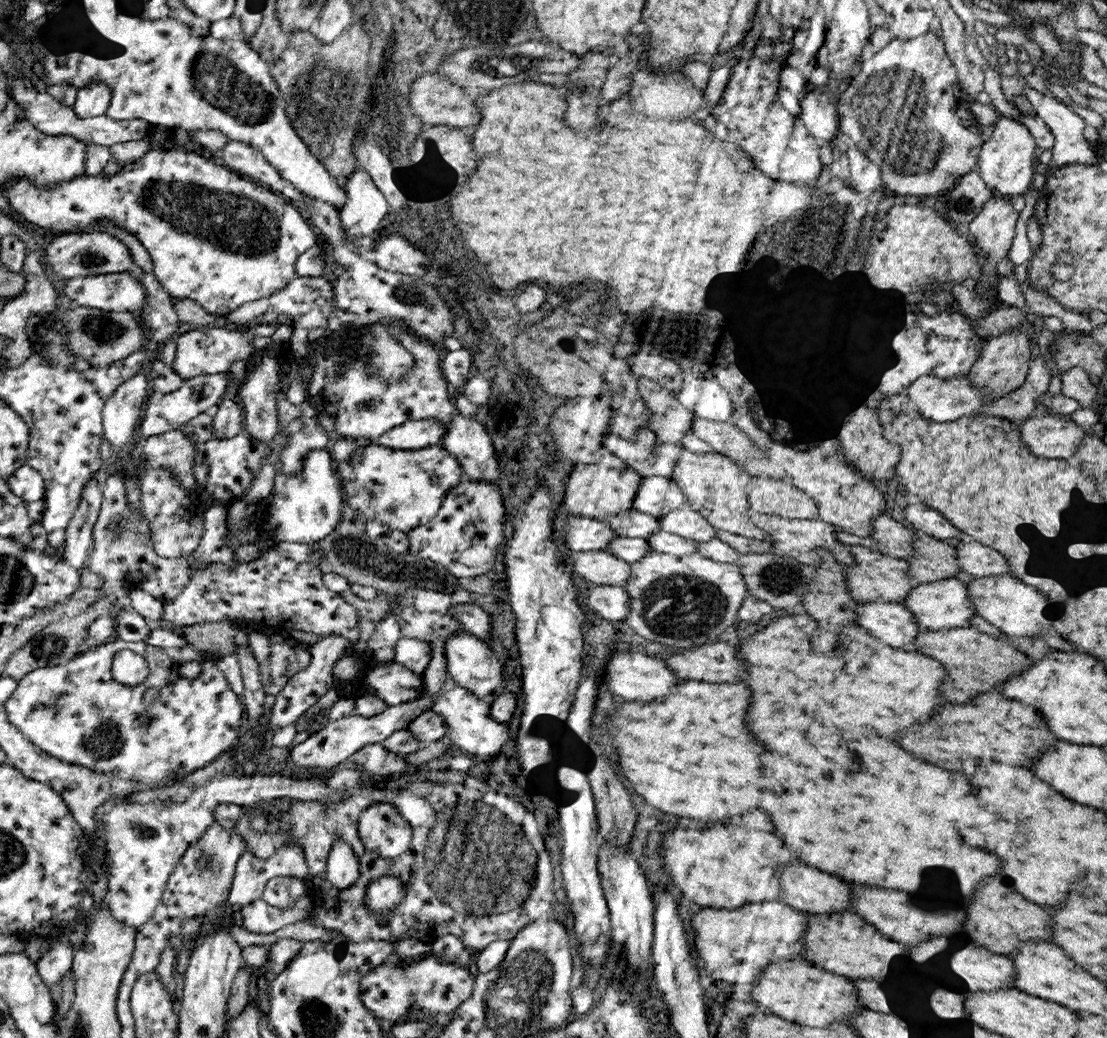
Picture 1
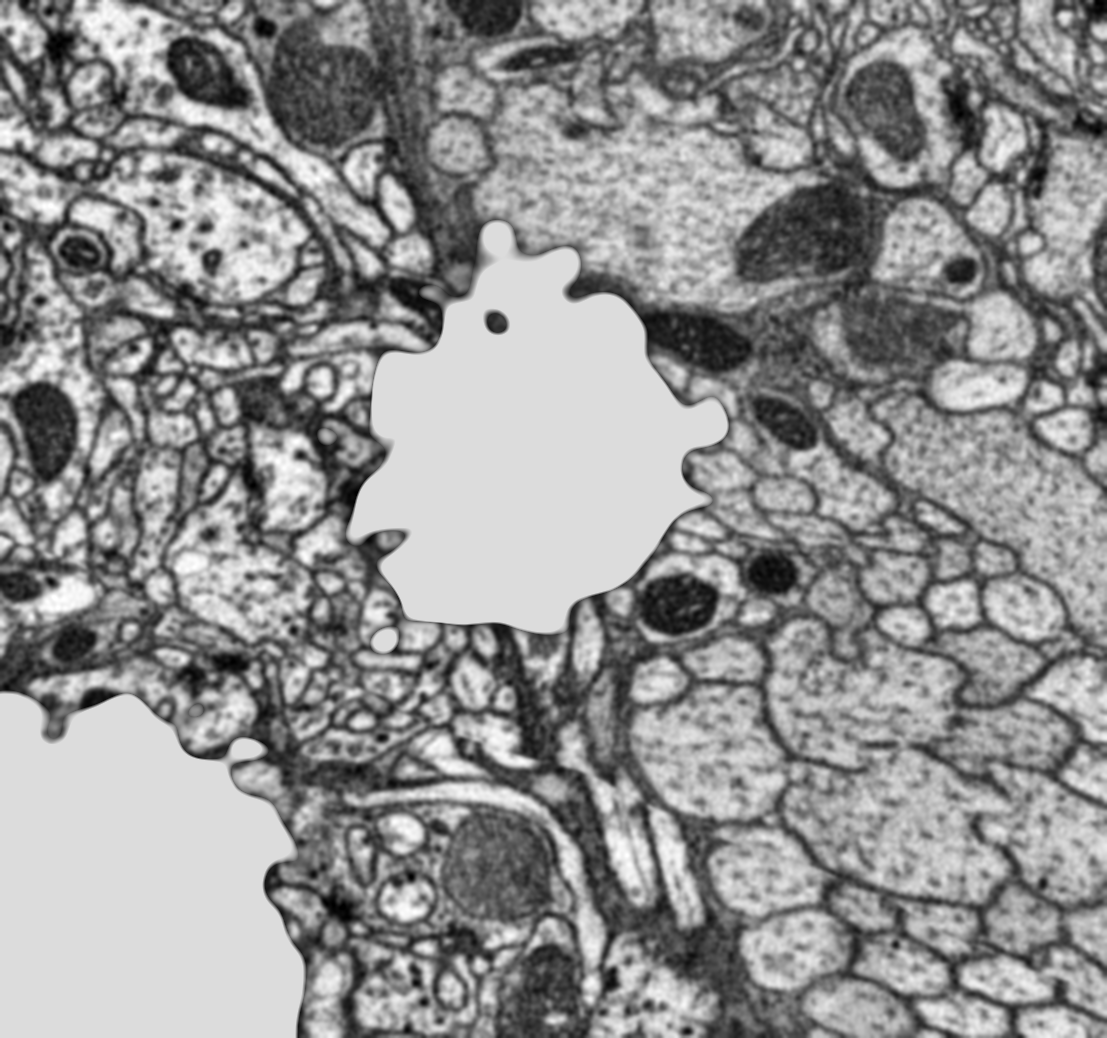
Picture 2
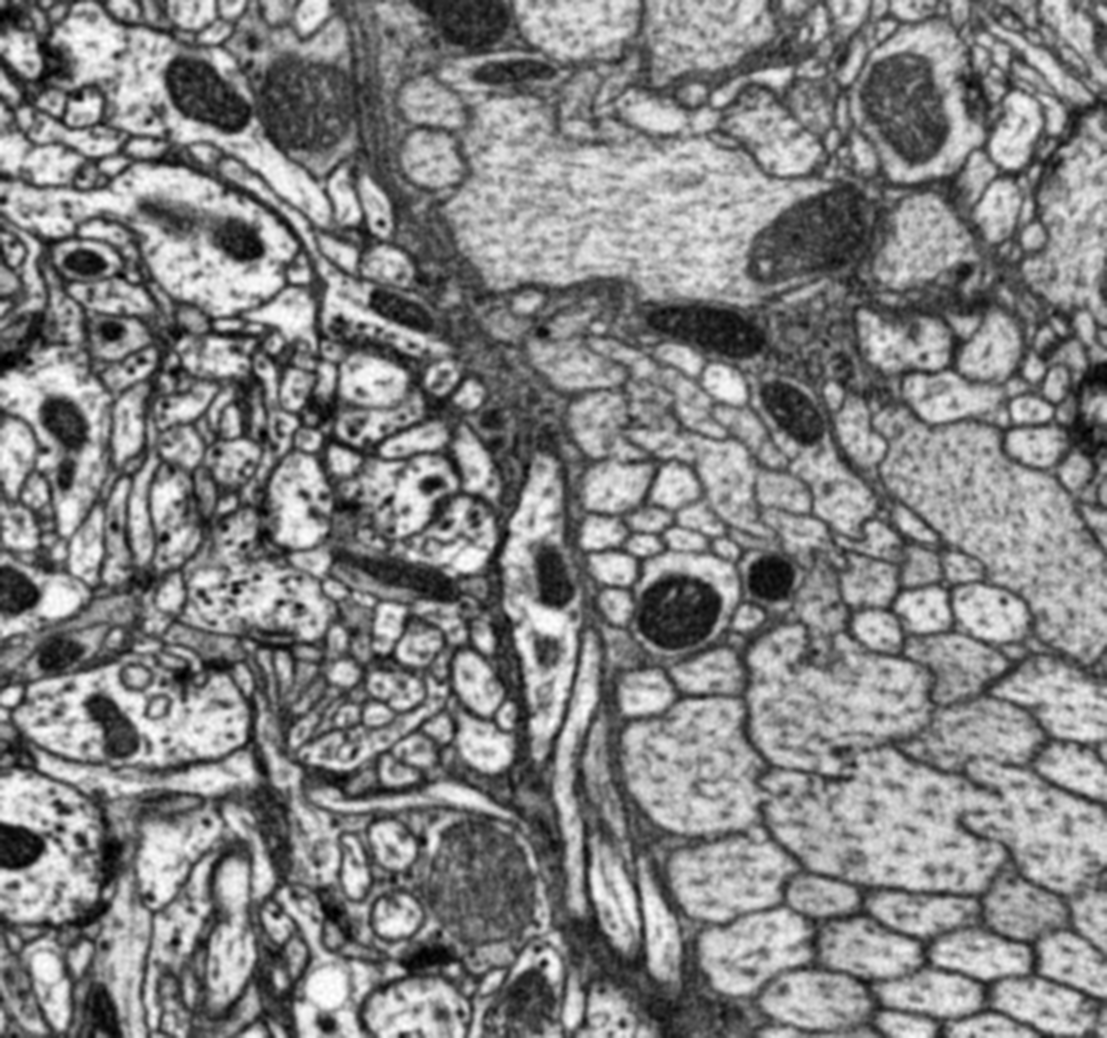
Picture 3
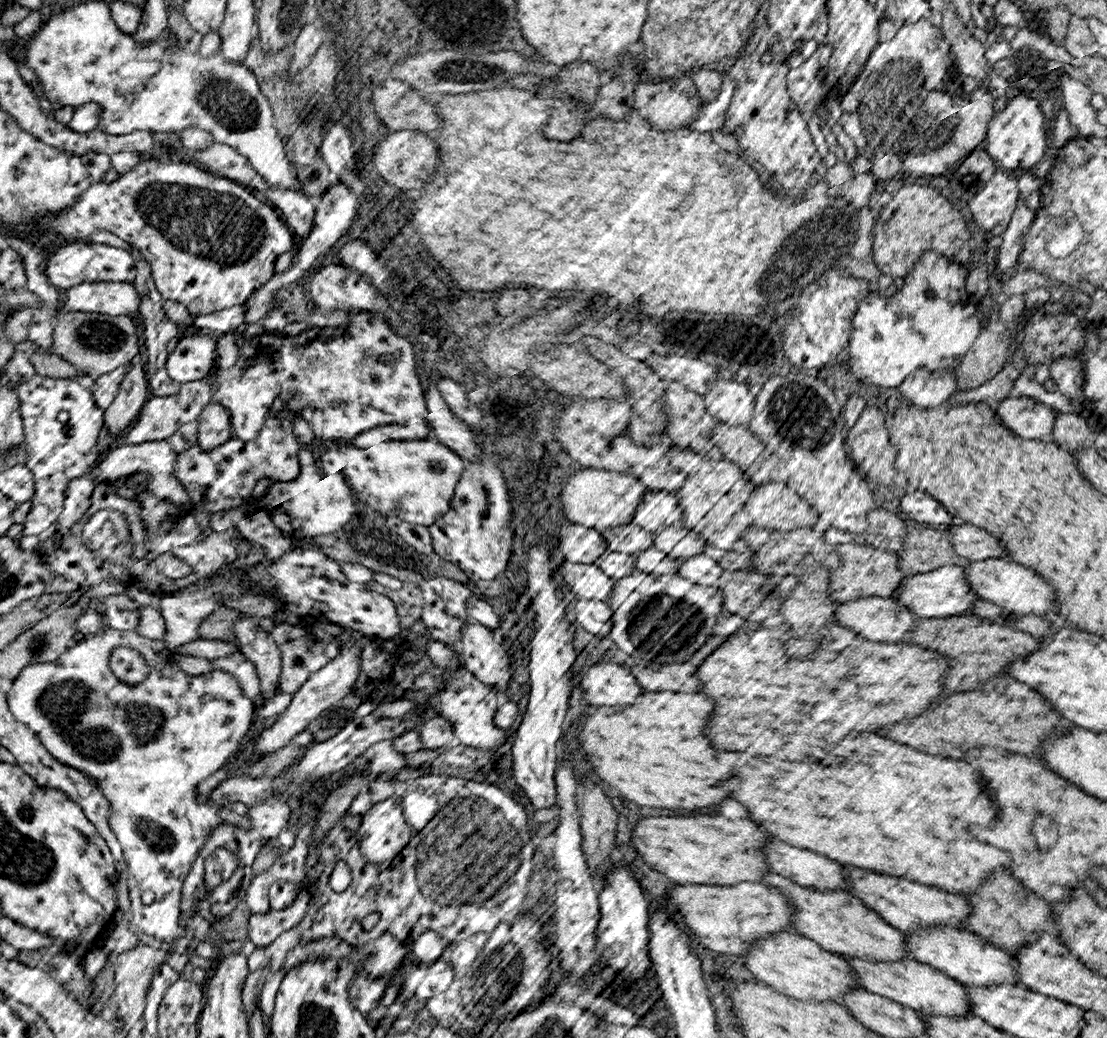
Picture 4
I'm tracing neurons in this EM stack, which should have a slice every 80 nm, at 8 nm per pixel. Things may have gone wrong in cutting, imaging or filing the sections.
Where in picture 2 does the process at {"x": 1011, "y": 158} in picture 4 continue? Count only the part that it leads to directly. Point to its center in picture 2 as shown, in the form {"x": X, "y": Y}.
{"x": 1004, "y": 139}

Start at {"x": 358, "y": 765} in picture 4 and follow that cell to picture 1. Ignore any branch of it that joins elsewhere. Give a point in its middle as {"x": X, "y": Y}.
{"x": 376, "y": 760}

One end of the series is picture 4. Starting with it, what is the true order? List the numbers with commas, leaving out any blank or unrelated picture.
4, 1, 3, 2

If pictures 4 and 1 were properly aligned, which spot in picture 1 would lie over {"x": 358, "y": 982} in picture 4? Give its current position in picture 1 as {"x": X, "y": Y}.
{"x": 374, "y": 980}

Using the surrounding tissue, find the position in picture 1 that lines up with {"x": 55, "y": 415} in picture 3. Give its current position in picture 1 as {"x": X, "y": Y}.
{"x": 50, "y": 415}

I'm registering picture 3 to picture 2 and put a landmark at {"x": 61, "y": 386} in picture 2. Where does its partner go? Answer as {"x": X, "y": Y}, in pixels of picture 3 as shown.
{"x": 79, "y": 391}

